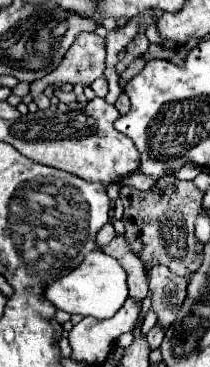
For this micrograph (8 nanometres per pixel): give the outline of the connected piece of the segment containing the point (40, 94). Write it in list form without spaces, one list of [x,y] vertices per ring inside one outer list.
[[[83,32],[75,38],[61,64],[41,80],[31,82],[29,94],[39,108],[49,108],[45,88],[51,84],[91,86],[105,70],[105,42],[97,34]]]

